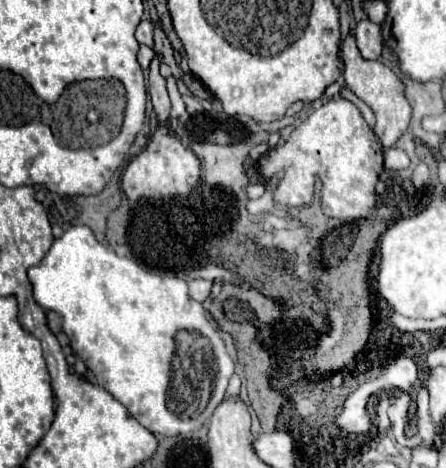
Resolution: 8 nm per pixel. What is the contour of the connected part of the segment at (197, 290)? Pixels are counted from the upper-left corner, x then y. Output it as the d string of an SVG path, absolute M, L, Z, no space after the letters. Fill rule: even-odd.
M191 280L189 282L189 296L197 302L205 302L211 290L211 282L209 280Z

